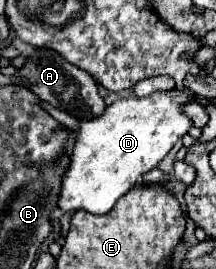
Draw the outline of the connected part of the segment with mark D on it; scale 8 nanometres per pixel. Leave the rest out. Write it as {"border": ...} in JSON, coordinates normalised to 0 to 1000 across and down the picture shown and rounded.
{"border":[[[736,335],[708,342],[699,357],[671,364],[597,364],[597,372],[542,372],[514,394],[486,401],[486,416],[431,446],[403,454],[366,454],[366,442],[310,424],[292,409],[245,398],[208,375],[181,387],[264,450],[338,476],[347,491],[347,550],[329,565],[329,602],[319,602],[319,632],[292,662],[292,706],[282,706],[282,736],[273,736],[273,773],[292,788],[356,788],[356,781],[403,781],[421,796],[495,796],[532,751],[588,721],[625,684],[653,677],[662,647],[690,639],[699,625],[718,625],[764,580],[773,565],[810,543],[810,528],[829,513],[847,513],[866,498],[866,483],[894,468],[884,439],[847,416],[847,394],[875,379],[903,379],[912,349],[884,335]]]}

